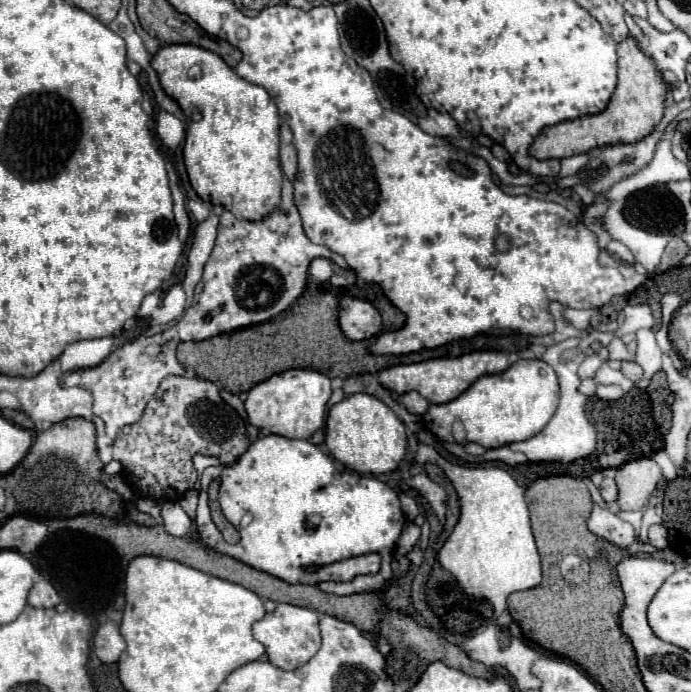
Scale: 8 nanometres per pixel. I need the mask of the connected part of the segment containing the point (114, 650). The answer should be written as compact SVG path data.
M107 620L105 624L101 624L95 632L93 638L93 650L99 656L101 662L111 664L117 662L121 652L125 650L125 638L119 632L119 624L115 624L113 620Z

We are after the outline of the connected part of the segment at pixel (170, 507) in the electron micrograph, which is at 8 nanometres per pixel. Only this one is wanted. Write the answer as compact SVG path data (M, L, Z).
M167 502L161 508L161 518L163 518L163 526L171 536L187 536L193 522L191 518L185 514L185 510L181 508L179 502Z

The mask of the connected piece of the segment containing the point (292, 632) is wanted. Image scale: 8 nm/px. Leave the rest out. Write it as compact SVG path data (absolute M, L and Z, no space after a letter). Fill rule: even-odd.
M279 604L273 614L267 614L263 620L253 624L253 636L259 640L269 656L269 662L283 668L293 670L307 660L311 660L321 648L321 630L319 630L319 614L309 608L299 608L291 604Z

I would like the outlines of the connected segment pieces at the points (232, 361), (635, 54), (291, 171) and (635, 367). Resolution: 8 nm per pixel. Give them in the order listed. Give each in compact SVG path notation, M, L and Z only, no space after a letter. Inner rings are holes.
M309 286L289 310L263 324L241 328L229 334L213 336L201 342L181 342L177 346L177 360L183 368L195 370L199 378L211 380L219 388L241 394L249 392L255 384L271 378L273 374L289 368L311 368L329 378L349 378L353 374L377 374L395 364L421 362L435 356L435 350L423 350L411 356L373 356L369 354L371 340L349 342L337 324L337 294Z
M627 36L623 42L617 44L617 88L607 104L607 108L599 114L581 116L577 120L565 120L561 124L553 124L549 128L543 128L541 134L535 138L535 142L529 148L529 154L545 160L545 158L567 158L583 152L591 152L595 148L607 146L607 144L629 144L639 142L651 130L657 126L657 122L663 118L663 102L667 96L667 84L657 72L657 64L649 60L649 56L637 46L633 36Z
M281 124L281 128L279 128L279 140L281 140L281 148L279 148L281 168L283 168L285 176L289 180L293 180L295 172L297 172L297 152L295 152L295 146L293 146L293 134L291 134L291 130L289 130L287 124Z
M621 362L621 372L633 382L639 382L643 376L643 368L637 362Z

